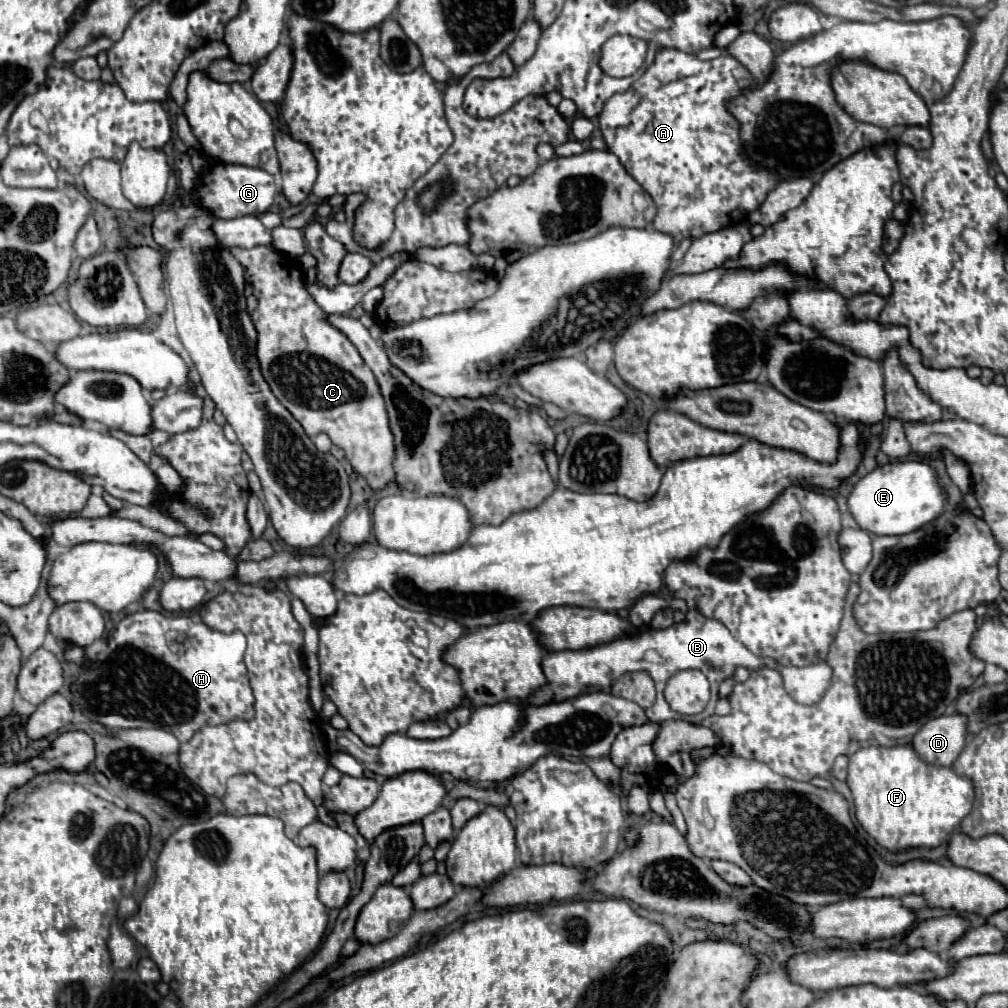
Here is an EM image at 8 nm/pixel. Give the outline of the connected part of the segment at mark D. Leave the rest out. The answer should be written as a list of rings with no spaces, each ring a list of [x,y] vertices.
[[[952,714],[928,720],[928,724],[916,732],[910,744],[926,764],[950,768],[956,756],[962,752],[966,736],[968,732],[964,728],[964,716]]]

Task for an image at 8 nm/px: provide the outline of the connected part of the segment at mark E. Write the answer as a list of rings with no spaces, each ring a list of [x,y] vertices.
[[[920,460],[880,466],[858,480],[848,496],[848,510],[856,524],[876,536],[900,536],[932,522],[944,510],[944,492],[936,482],[932,466]]]

